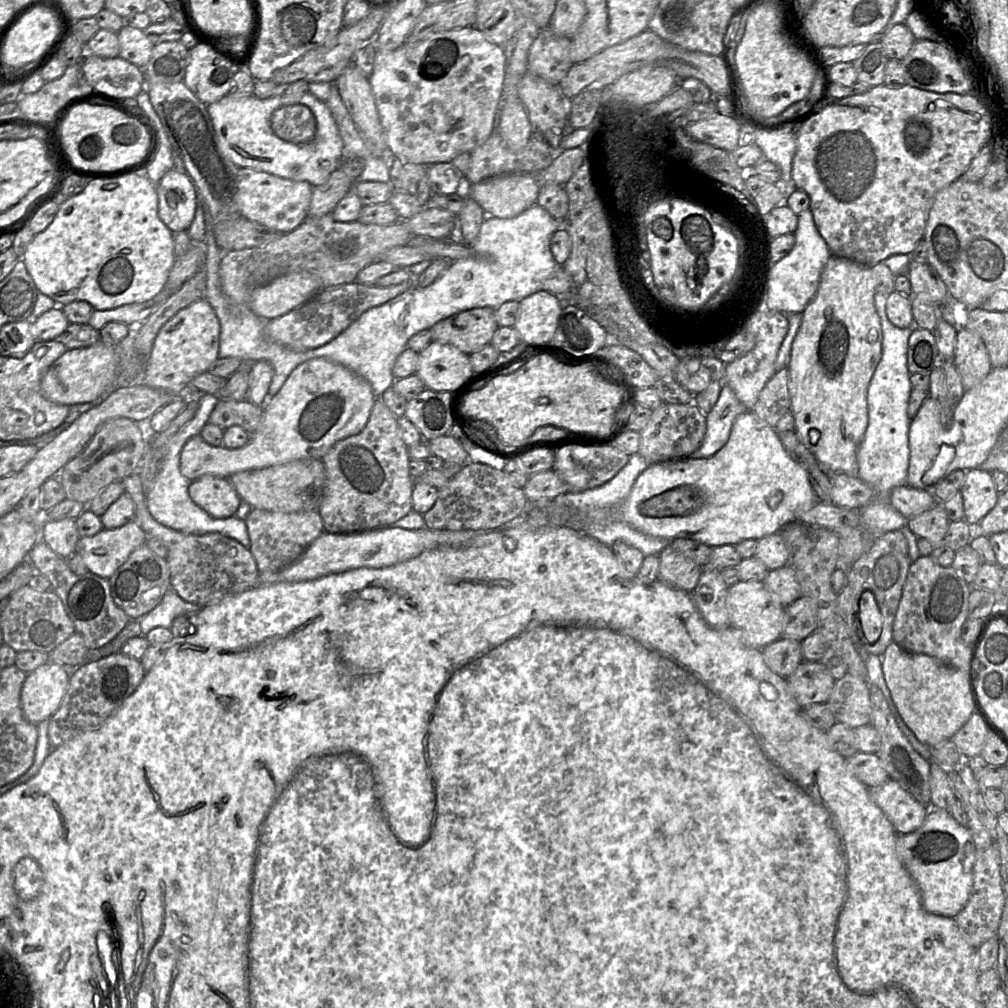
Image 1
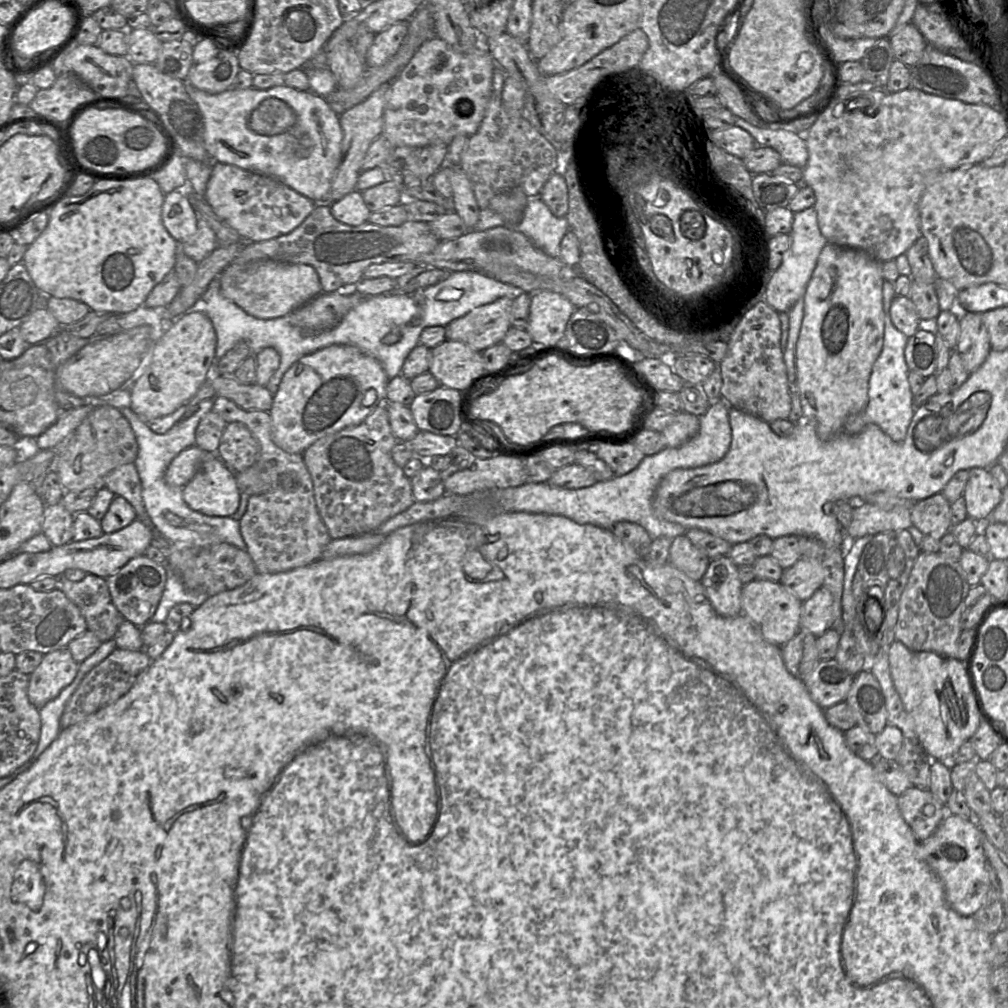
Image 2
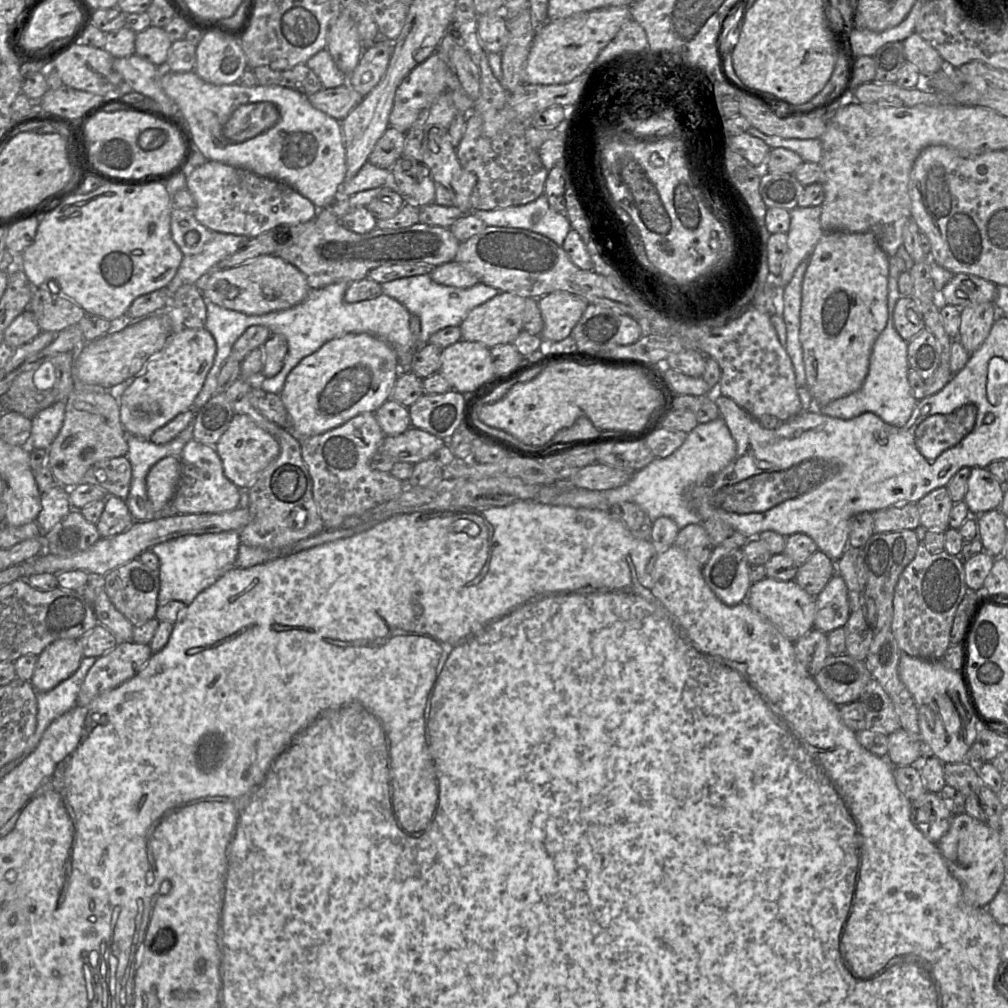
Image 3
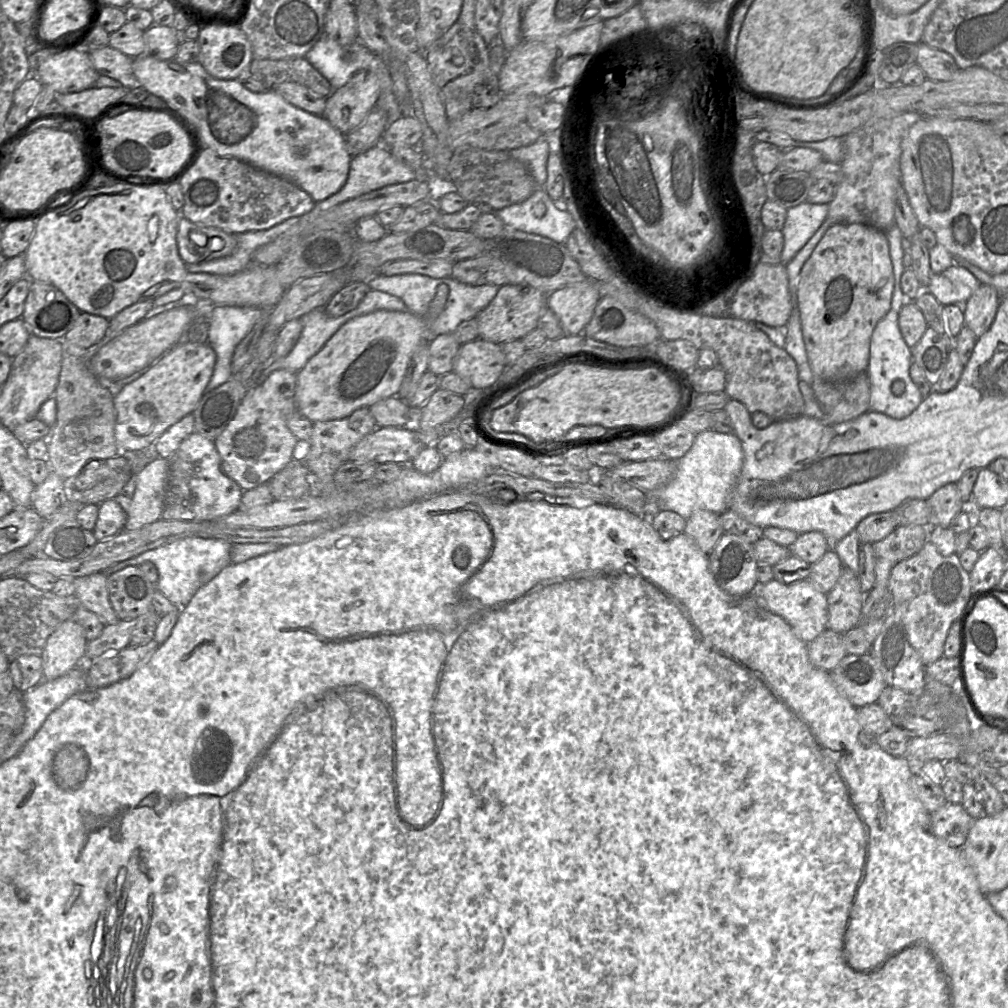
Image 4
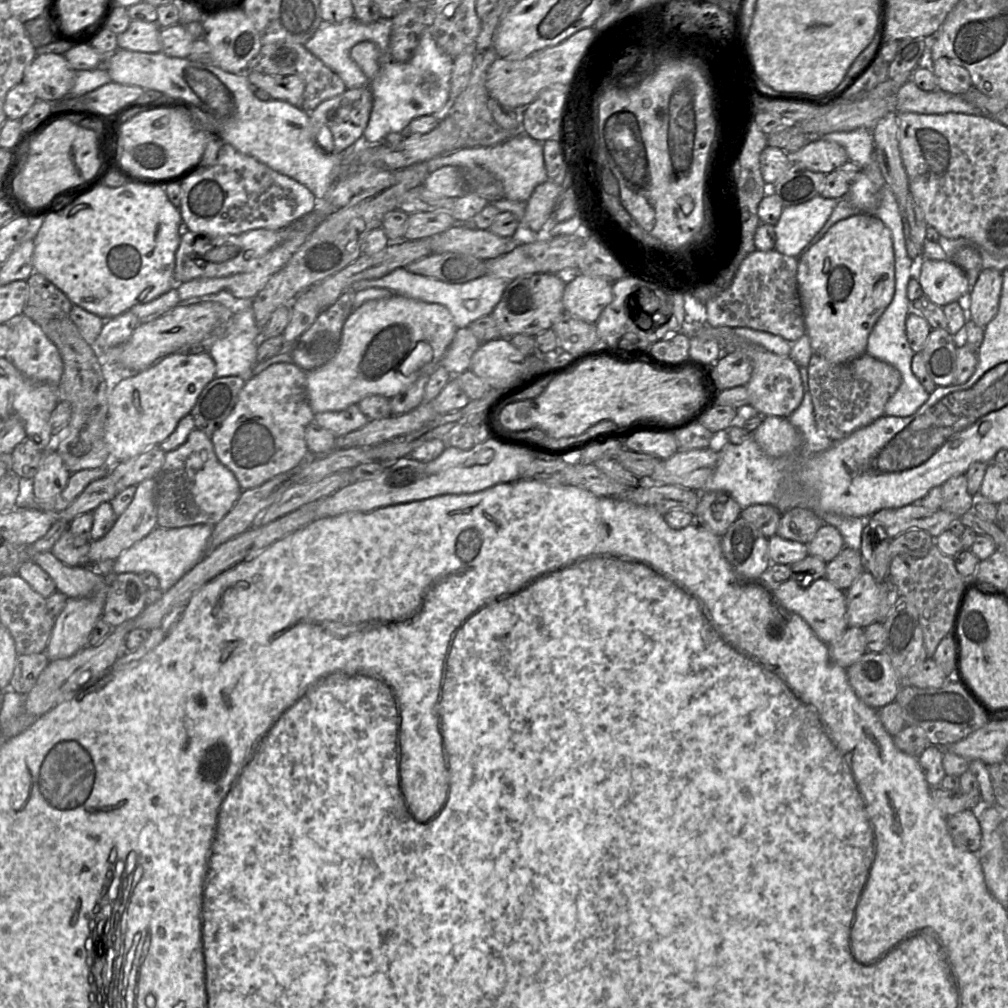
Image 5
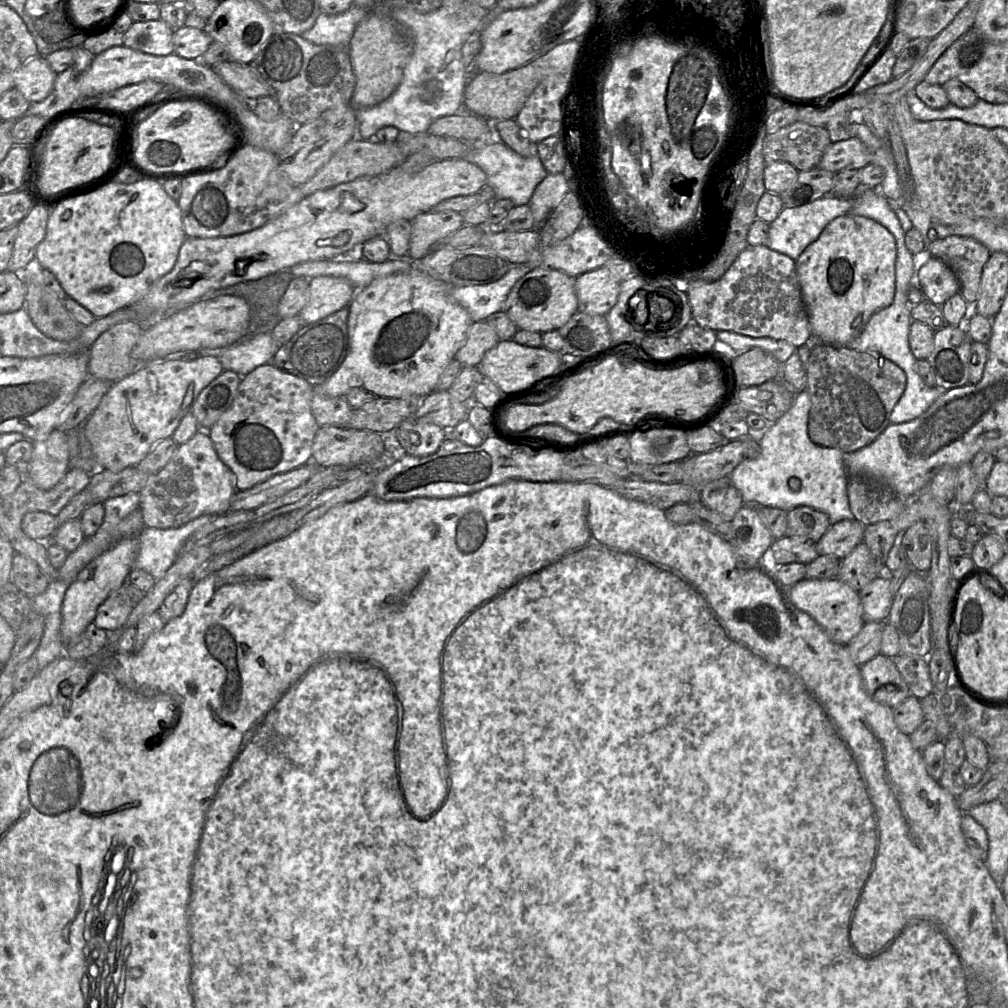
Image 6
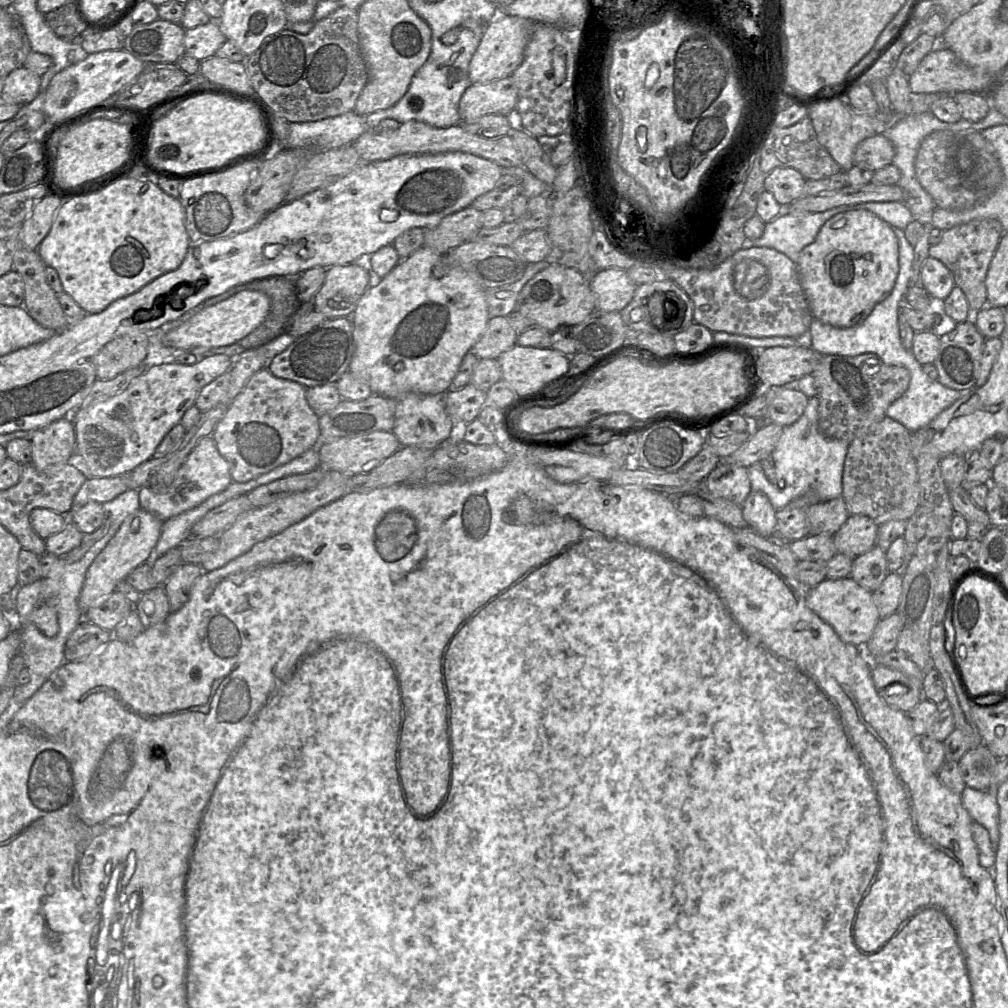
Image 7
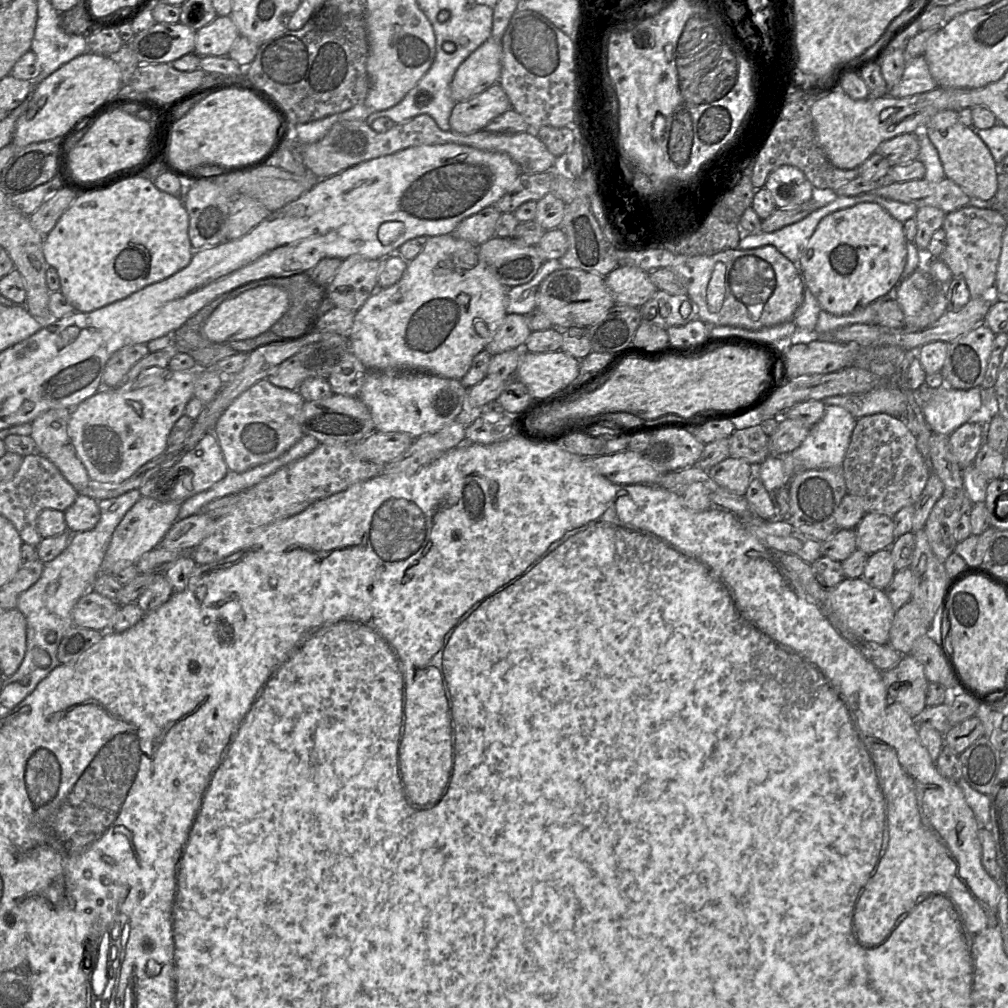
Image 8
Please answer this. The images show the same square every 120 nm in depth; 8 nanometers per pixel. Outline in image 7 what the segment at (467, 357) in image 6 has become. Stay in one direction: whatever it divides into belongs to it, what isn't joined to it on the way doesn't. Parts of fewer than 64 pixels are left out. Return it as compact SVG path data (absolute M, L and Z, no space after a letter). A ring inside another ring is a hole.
M491 317L485 332L471 351L478 359L497 359L517 344L518 335L507 317Z

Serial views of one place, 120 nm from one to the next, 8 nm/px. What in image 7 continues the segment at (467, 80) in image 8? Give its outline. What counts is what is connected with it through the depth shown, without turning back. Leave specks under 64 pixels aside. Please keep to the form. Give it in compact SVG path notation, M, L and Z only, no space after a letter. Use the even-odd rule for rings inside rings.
M498 15L489 22L469 64L471 84L488 83L510 76L523 61L530 22L537 21L518 16Z

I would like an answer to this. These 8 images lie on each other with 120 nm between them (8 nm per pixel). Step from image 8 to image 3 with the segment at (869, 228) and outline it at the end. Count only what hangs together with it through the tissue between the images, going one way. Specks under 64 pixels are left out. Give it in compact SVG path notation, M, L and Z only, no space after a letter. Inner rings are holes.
M825 232L816 244L802 283L799 334L807 389L814 407L823 407L863 385L873 345L888 320L889 259L873 233Z

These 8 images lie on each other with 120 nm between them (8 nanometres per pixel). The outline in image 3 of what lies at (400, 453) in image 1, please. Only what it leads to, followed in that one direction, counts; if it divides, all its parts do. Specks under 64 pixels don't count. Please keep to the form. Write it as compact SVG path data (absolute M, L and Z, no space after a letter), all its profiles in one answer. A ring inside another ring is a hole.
M362 413L323 434L301 440L302 459L312 479L313 498L325 529L337 529L345 519L361 516L377 505L397 498L405 490L405 483L392 476L390 472L380 472L370 467L370 461L378 452L384 437L375 414Z

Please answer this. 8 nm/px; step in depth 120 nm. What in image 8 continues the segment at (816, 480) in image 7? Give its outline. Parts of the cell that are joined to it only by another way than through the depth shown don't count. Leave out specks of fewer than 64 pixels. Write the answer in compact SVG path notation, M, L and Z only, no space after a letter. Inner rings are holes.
M827 405L822 419L809 429L807 437L799 447L784 456L770 455L759 466L755 466L755 475L762 481L775 507L778 507L777 490L788 487L789 491L789 483L797 473L842 466L856 420L846 409L837 405Z

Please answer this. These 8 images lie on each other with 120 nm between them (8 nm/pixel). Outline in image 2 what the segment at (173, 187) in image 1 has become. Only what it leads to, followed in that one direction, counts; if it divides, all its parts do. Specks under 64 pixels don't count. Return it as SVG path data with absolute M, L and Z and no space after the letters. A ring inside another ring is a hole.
M185 189L166 193L162 206L162 222L168 233L183 244L197 230L199 215L192 207Z

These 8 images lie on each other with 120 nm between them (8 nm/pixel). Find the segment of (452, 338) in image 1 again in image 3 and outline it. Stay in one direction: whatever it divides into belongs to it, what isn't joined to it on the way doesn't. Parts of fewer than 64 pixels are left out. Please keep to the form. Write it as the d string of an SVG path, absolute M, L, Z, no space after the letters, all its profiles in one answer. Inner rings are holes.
M500 292L490 300L472 309L459 325L463 340L478 342L489 349L512 343L523 330L523 312L526 298L511 292Z

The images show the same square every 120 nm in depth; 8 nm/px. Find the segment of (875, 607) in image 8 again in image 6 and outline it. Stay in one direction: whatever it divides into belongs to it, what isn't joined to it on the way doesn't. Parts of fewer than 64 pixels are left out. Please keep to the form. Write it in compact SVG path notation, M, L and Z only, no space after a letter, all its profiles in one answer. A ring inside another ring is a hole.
M805 578L788 588L791 603L799 610L811 616L838 644L848 644L865 624L863 608L858 591L838 578Z

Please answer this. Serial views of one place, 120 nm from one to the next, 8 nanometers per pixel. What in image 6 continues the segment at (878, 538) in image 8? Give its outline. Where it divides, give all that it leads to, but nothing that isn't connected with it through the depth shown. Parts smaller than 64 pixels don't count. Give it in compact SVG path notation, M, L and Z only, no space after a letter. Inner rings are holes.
M843 520L832 524L827 532L816 542L818 554L845 558L863 542L865 526L857 521Z

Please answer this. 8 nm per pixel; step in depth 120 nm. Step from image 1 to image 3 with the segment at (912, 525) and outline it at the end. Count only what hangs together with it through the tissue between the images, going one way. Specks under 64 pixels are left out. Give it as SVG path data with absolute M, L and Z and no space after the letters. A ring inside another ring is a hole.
M946 487L938 488L917 503L920 525L926 530L946 531L954 503Z

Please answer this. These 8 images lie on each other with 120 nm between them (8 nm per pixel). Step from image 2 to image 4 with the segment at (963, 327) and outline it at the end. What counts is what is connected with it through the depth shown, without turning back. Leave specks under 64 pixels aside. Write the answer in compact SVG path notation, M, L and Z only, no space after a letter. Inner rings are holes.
M981 284L966 302L964 323L979 338L991 326L996 316L1001 296L991 285Z

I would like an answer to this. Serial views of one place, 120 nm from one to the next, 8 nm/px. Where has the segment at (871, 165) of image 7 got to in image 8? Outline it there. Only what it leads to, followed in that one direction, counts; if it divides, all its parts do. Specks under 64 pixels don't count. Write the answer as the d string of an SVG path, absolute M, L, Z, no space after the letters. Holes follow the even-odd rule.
M916 133L901 134L884 141L875 151L885 157L891 167L917 160L919 152L920 143Z

